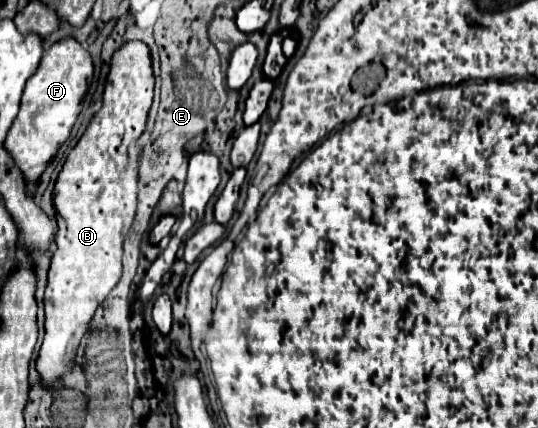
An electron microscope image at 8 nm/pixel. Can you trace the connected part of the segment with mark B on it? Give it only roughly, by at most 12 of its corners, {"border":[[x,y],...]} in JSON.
{"border":[[112,56],[102,108],[54,186],[36,360],[72,370],[122,276],[154,74]]}

